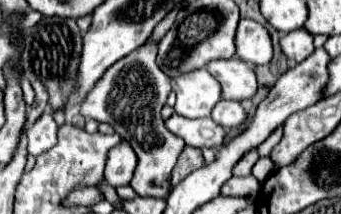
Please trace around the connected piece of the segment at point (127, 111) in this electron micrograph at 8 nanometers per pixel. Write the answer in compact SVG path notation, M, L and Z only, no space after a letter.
M151 39L143 43L133 55L117 61L105 75L99 79L97 87L89 91L89 95L83 99L79 113L85 119L95 119L109 123L115 133L119 133L129 145L133 147L137 155L137 169L131 179L131 187L141 197L165 197L169 191L169 177L171 169L183 151L183 141L167 131L165 121L161 119L161 109L165 105L167 95L171 93L171 81L169 77L157 67L157 45Z

